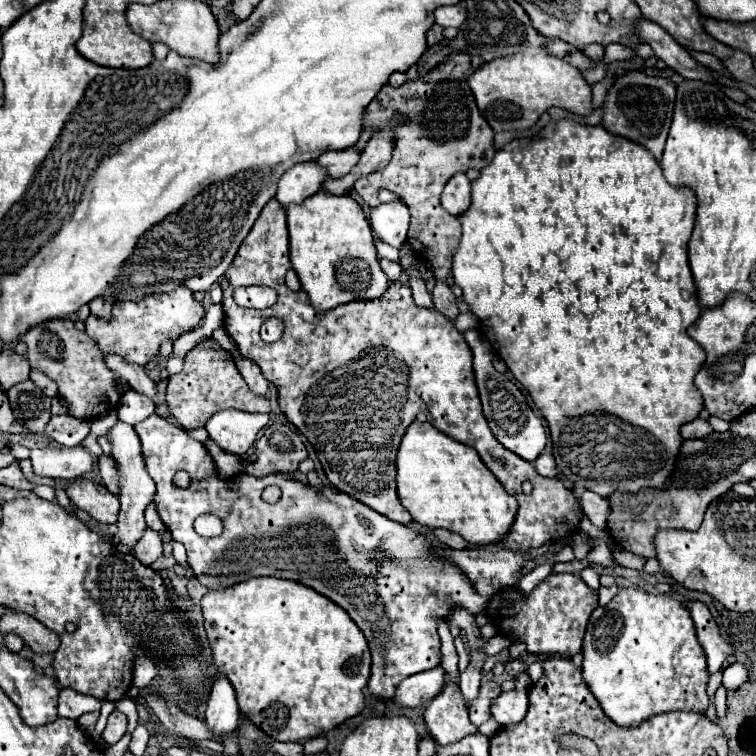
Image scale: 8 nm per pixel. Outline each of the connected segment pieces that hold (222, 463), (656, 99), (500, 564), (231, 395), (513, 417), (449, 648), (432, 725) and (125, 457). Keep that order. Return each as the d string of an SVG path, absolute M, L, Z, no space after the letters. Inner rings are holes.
M208 438L206 448L208 448L208 452L212 454L212 458L214 458L214 462L216 462L216 468L218 468L222 474L226 474L226 476L236 476L236 474L240 474L240 472L244 470L242 458L236 456L236 454L226 454L224 450L218 448L218 444L216 444L212 438Z
M630 72L618 78L616 84L608 90L604 102L602 126L612 134L618 134L644 146L660 162L674 112L674 98L676 98L676 86L670 78L656 78L646 76L644 72Z
M438 546L438 552L444 552L446 558L450 558L454 564L460 564L462 572L472 580L476 592L488 598L496 594L496 588L516 586L520 580L520 568L524 564L522 552L512 550L448 550Z
M214 338L202 340L186 354L184 370L178 376L168 378L166 402L170 414L178 420L180 426L188 430L202 428L212 414L226 408L236 408L244 412L266 412L266 414L272 412L268 396L256 396L254 392L250 392L248 384L236 370L232 356L224 348L220 348L220 344L216 344Z
M466 330L462 334L468 342L468 346L474 352L474 374L476 374L476 384L478 384L478 392L480 392L480 400L484 406L484 416L490 424L490 430L494 432L496 440L508 448L510 452L518 454L522 460L526 462L534 462L544 446L546 446L546 432L542 422L536 418L536 414L532 412L532 408L528 406L524 394L518 390L518 386L508 380L504 374L496 372L492 366L492 346L480 336L478 330Z
M446 622L440 624L438 634L440 634L440 640L442 640L442 666L452 678L458 678L458 654L456 654L456 648L454 648L454 636L450 634Z
M448 682L428 704L424 710L424 720L428 732L440 746L458 742L464 736L478 732L478 726L474 726L468 718L468 708L456 682Z
M118 420L106 434L108 442L112 444L112 458L116 462L116 470L118 470L118 482L120 482L120 504L122 504L122 510L120 510L120 516L118 516L118 538L120 538L120 544L116 546L118 552L122 554L130 554L132 548L136 546L136 542L142 538L144 530L146 530L146 522L144 522L144 510L146 506L152 502L154 498L154 492L156 492L156 484L152 482L152 478L148 476L146 472L146 466L144 466L144 458L140 454L140 440L134 432L134 428L130 424L124 424L122 420Z

